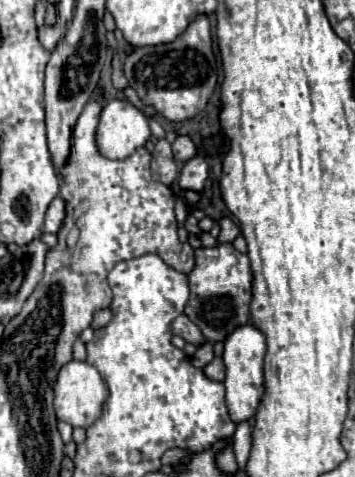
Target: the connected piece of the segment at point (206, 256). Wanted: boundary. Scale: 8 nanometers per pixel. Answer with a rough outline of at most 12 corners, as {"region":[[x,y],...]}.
{"region":[[232,244],[196,250],[184,314],[210,342],[250,320],[252,268]]}

